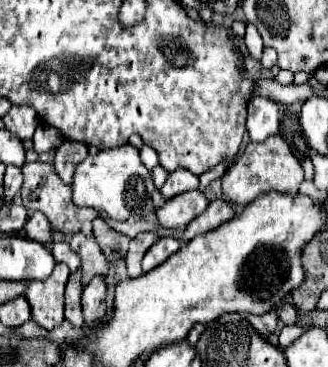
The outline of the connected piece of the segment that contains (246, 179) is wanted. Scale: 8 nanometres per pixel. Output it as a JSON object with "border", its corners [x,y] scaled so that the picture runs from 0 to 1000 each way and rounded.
{"border":[[[835,368],[799,390],[756,390],[750,395],[744,417],[683,471],[677,526],[695,553],[744,564],[817,520],[902,531],[921,493],[927,493],[927,466],[915,455],[915,439],[896,428],[878,390],[854,368]]]}

